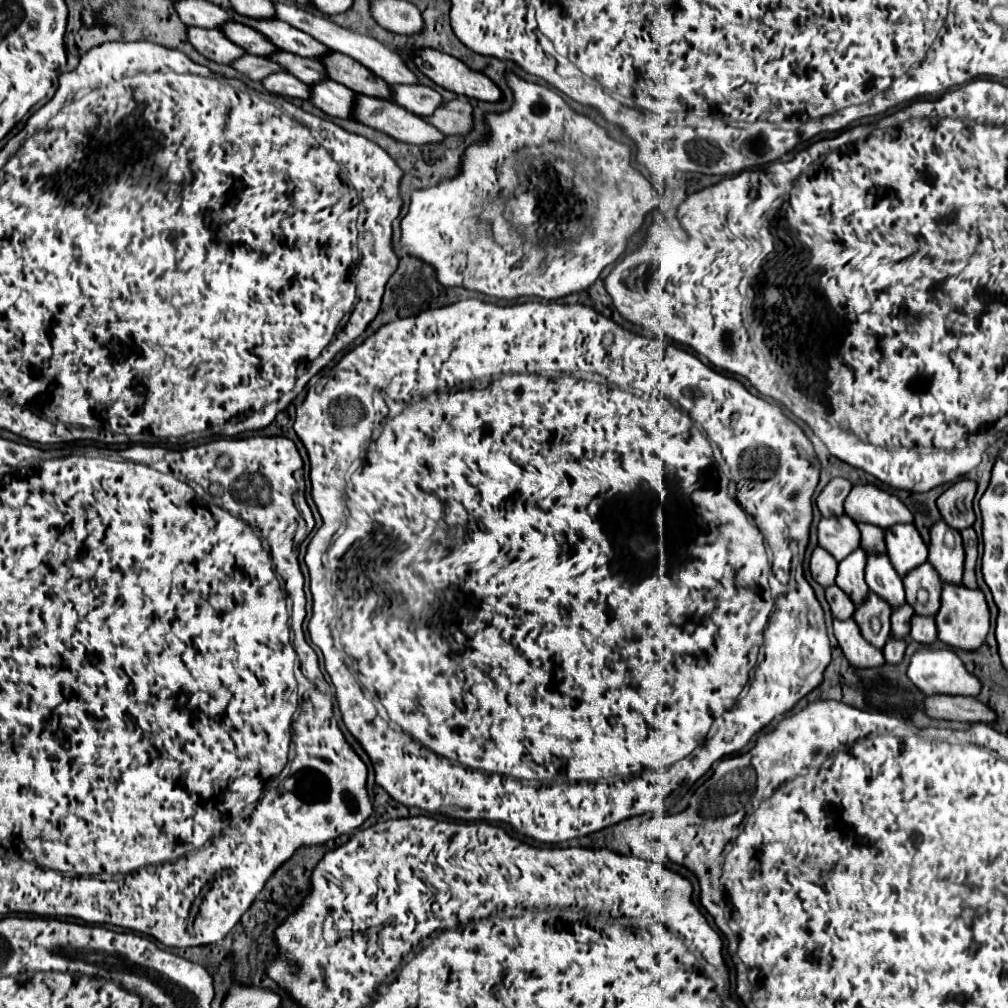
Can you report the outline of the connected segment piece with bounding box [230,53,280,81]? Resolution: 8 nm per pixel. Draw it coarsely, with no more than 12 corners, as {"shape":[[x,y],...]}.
{"shape":[[252,57],[230,63],[232,69],[252,81],[262,81],[266,75],[280,71],[280,65]]}

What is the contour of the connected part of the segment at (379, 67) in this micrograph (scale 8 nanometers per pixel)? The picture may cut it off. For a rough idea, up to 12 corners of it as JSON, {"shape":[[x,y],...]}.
{"shape":[[288,3],[276,17],[380,79],[418,83],[398,53]]}

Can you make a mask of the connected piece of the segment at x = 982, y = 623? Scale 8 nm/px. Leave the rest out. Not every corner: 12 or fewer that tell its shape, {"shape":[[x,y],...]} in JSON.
{"shape":[[944,583],[938,639],[978,649],[990,629],[984,593]]}

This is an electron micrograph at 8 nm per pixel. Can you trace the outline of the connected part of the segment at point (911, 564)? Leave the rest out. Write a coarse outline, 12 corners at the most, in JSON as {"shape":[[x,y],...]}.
{"shape":[[912,523],[884,531],[900,577],[922,565],[928,547]]}

